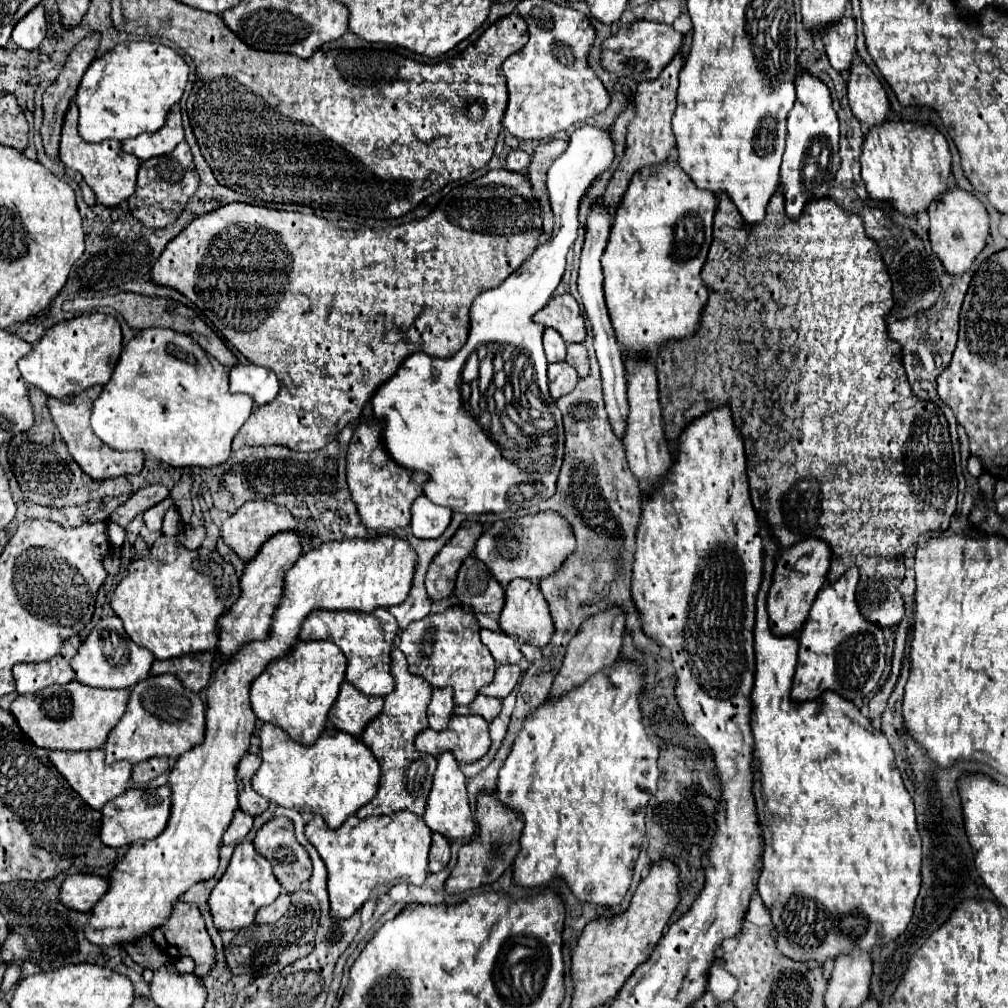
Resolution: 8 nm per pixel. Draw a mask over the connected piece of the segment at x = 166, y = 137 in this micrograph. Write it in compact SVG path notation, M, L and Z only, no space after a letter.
M176 103L170 113L168 121L162 129L154 133L140 133L138 137L132 137L130 141L124 141L122 147L126 153L136 155L140 161L146 161L150 157L172 153L174 147L184 139L184 127L182 127L182 113L180 105Z

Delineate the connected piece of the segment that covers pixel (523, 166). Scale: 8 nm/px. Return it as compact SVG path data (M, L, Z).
M510 151L508 153L508 159L506 159L506 169L524 173L528 169L528 165L530 165L530 157L532 155L528 155L524 151Z

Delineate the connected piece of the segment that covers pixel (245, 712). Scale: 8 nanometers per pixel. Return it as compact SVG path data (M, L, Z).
M382 535L376 541L352 539L352 541L328 541L322 543L318 549L312 549L296 561L286 577L284 577L284 591L282 599L272 615L270 633L264 641L246 643L240 647L226 663L220 663L214 671L214 679L208 685L208 707L206 707L206 741L190 749L186 755L178 757L168 785L172 791L172 805L170 805L170 821L166 829L154 841L136 841L130 845L124 859L114 867L110 873L110 889L92 909L92 917L86 925L86 937L100 947L110 947L114 943L134 941L142 935L152 933L160 927L172 913L172 905L178 901L182 893L186 893L192 885L200 881L208 881L214 877L218 869L218 851L222 845L222 835L228 829L234 811L238 809L238 783L236 783L236 765L242 755L250 747L250 737L256 731L256 715L250 707L250 685L252 681L276 659L290 655L294 645L298 643L298 633L304 619L312 611L358 611L358 613L372 613L378 607L392 607L402 603L408 597L412 575L416 565L416 553L408 541L398 539L394 535Z

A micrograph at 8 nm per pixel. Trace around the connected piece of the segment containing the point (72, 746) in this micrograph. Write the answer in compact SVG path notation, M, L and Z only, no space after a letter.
M70 681L66 685L46 687L32 695L18 695L12 701L10 711L36 747L58 751L90 751L104 747L110 729L126 711L130 693L130 689L94 689L78 681Z

